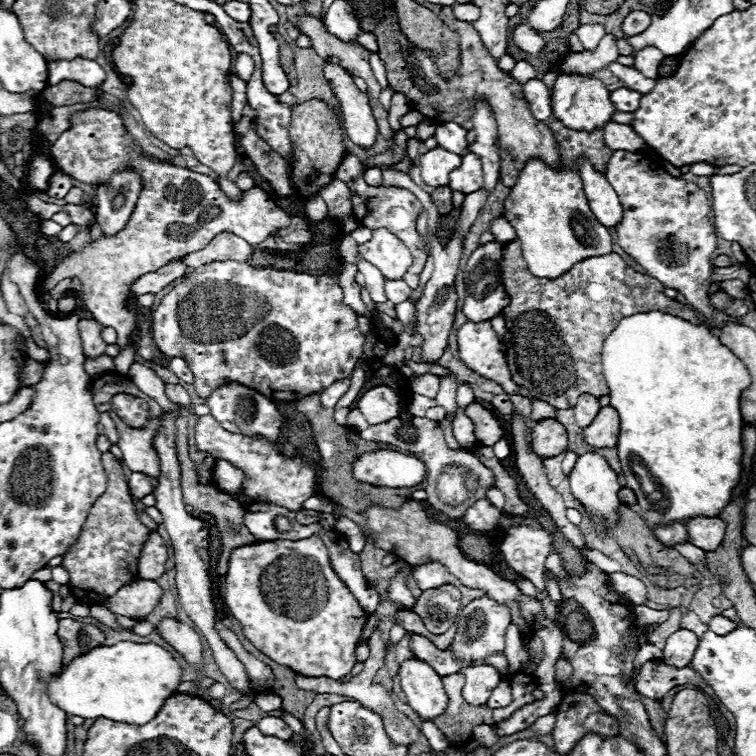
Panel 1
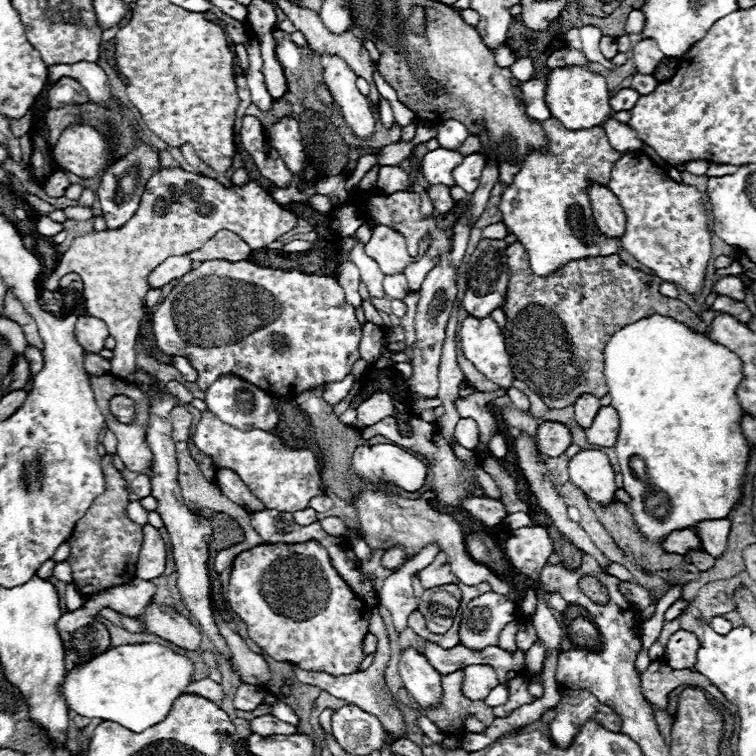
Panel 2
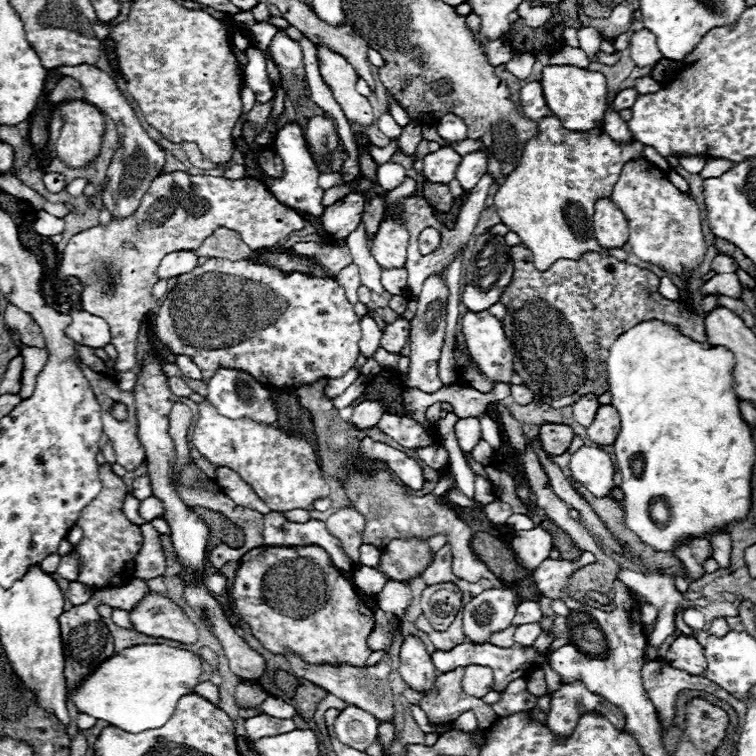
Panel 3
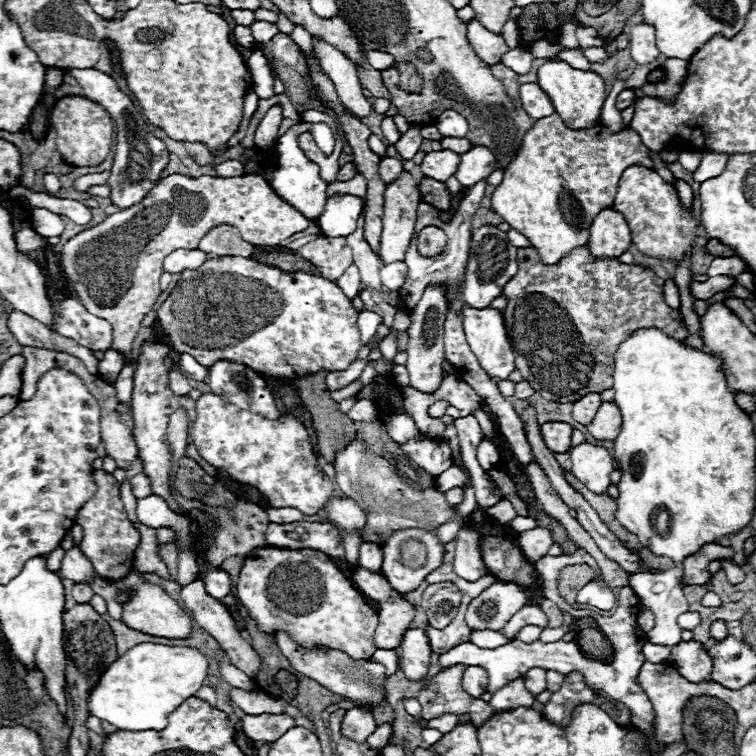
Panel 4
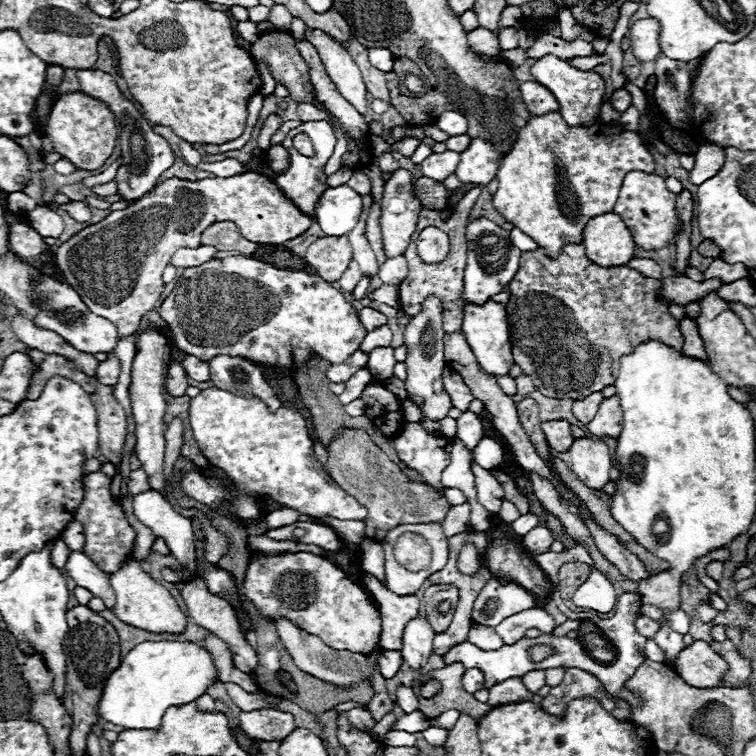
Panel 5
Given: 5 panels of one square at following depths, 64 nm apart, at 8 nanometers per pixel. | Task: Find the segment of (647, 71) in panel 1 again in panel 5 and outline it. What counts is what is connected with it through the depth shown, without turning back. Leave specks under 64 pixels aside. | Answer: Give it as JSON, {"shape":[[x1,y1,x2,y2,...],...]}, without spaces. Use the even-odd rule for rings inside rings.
{"shape":[[656,18,636,20,628,30,628,38,632,44,634,56,642,62,654,60,662,52,660,50,660,22]]}

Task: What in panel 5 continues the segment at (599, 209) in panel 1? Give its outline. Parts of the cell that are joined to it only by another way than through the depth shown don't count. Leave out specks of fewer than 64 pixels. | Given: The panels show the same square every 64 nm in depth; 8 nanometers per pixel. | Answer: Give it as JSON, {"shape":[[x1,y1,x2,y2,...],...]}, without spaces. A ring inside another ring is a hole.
{"shape":[[614,212,592,218,584,228,582,244,588,258,604,268,626,266,636,246,630,230]]}

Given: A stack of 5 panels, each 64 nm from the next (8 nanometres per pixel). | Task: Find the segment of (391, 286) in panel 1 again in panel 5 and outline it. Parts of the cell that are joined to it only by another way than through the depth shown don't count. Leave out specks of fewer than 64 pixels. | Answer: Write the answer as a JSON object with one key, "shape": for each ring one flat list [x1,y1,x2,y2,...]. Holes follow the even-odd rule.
{"shape":[[402,254,396,256,396,258,386,258,386,262,378,270,378,276,380,276,382,282,396,284,396,286,402,284,406,274,408,274,408,262]]}

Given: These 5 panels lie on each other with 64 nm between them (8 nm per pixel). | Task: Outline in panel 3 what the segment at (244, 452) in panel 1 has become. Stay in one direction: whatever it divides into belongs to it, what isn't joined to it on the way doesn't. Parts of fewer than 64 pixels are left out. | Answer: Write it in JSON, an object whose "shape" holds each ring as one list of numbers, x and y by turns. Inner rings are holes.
{"shape":[[206,398,200,402,200,418,194,426,192,444,214,466,234,470,270,506,270,510,314,510,314,502,330,494,330,486,318,466,318,456,302,434,258,424,250,418,224,418]]}

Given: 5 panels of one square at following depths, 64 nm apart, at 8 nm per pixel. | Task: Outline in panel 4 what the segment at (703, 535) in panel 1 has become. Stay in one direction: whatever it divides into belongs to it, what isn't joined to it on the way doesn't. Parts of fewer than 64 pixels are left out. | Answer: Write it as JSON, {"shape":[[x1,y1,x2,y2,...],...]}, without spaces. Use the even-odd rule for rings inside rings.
{"shape":[[720,560,720,564,722,564,722,570,726,572,726,576,728,576,728,580,730,582,740,582,740,580,744,580,744,570,740,568,740,566,736,566,734,562,728,562,728,560]]}

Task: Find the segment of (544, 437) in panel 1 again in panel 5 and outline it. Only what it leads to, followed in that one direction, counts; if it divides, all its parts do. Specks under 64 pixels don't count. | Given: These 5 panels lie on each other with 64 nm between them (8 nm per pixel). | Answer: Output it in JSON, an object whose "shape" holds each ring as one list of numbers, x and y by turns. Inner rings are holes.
{"shape":[[564,420,544,422,542,424,542,430,544,430,544,436,546,436,548,446,554,452,566,452,572,446,572,442,574,442,574,438,570,434,570,424,564,422]]}

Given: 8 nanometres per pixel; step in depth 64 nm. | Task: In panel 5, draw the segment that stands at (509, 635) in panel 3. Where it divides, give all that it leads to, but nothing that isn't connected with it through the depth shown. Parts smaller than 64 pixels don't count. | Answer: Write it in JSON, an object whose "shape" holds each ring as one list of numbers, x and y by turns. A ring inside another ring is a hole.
{"shape":[[474,624,472,630,468,632,468,642,472,642,474,646,478,646,480,650,498,650,500,646,504,646,502,638,496,634,496,630,492,626,482,626,482,624]]}

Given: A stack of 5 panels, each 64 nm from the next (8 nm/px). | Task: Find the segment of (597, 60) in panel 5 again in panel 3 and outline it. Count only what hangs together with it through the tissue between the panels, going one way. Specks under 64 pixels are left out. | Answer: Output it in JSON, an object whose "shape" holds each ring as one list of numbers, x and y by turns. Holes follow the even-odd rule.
{"shape":[[562,46,560,50,550,54,550,62,548,64,568,64,568,66,576,66,576,68,588,68,590,60,584,54,584,50,580,50,580,48]]}

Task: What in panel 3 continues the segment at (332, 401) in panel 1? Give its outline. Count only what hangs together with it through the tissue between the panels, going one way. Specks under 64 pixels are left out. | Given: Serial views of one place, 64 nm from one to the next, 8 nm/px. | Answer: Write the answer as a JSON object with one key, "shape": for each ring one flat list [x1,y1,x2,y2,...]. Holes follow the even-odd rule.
{"shape":[[352,368,352,370,348,370,348,374,344,374,344,376,340,376,340,378,328,378,328,380,326,380,326,396,328,396,328,398,336,398,336,396,342,394,358,376,360,376,360,372,358,372,356,368]]}

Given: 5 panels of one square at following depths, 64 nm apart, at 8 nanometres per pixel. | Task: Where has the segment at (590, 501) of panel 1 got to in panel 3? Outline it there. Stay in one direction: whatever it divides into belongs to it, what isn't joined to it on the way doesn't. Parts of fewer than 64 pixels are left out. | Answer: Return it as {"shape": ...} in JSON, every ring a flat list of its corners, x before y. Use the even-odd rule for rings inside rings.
{"shape":[[582,446,572,454,570,476,586,486,596,498,604,498,614,488,614,462,602,448]]}

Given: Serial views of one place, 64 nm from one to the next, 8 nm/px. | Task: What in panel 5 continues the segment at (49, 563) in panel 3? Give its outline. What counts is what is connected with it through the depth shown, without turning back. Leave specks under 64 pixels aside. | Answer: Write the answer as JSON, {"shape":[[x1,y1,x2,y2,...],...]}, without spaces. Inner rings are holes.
{"shape":[[56,538,54,548,52,548,52,564,54,564,56,568,64,568,70,552,72,552,72,550,64,544,64,540,62,540,62,538]]}

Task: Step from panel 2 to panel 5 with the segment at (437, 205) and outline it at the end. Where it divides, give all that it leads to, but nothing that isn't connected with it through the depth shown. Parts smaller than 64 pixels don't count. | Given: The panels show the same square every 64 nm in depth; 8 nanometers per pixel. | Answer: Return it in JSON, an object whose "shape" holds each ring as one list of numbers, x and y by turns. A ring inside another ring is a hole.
{"shape":[[420,178,414,182,414,196,428,210,446,208,450,192,442,182,432,182,432,178]]}

